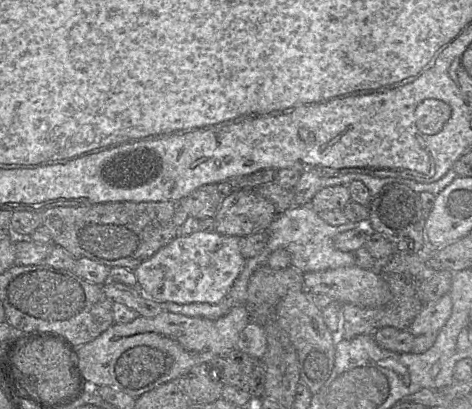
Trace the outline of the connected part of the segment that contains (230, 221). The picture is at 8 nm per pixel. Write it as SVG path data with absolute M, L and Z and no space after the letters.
M236 189L223 198L214 217L215 231L245 237L266 230L276 216L272 202L254 189Z

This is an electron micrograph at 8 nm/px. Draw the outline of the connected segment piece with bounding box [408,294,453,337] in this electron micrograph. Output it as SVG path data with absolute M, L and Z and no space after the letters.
M450 294L442 296L435 303L429 303L411 322L408 330L415 337L427 333L437 333L449 320L452 307Z

